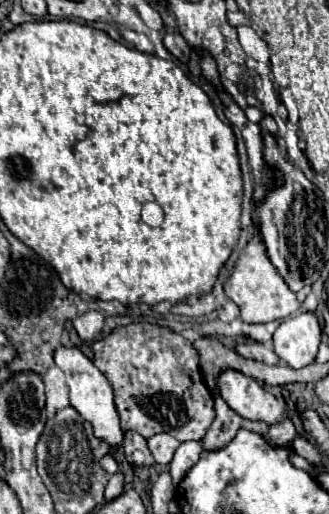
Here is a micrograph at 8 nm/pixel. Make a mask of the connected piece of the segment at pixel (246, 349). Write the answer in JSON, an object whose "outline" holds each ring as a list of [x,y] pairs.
{"outline":[[[260,342],[236,344],[236,352],[244,358],[252,358],[252,360],[258,360],[258,362],[264,362],[264,364],[278,364],[280,362],[280,358],[274,354],[274,350],[266,348]]]}

